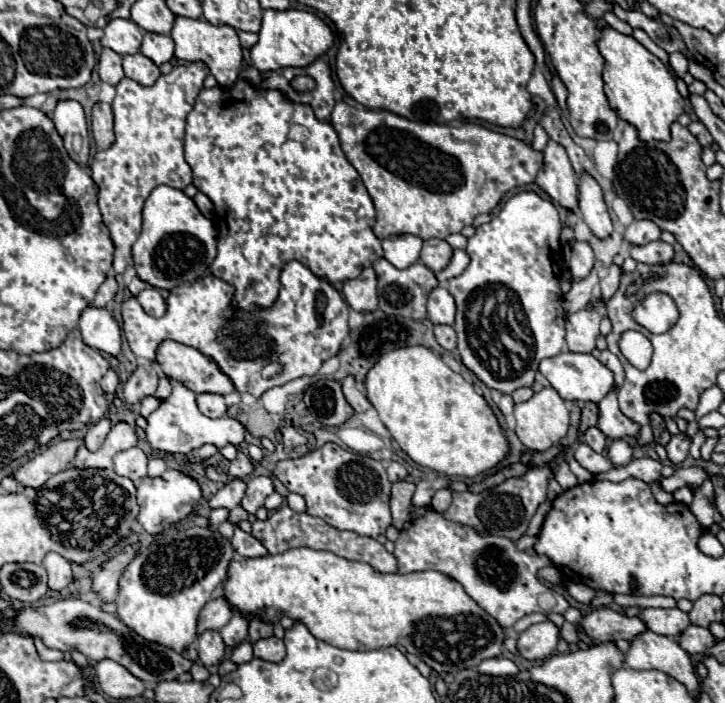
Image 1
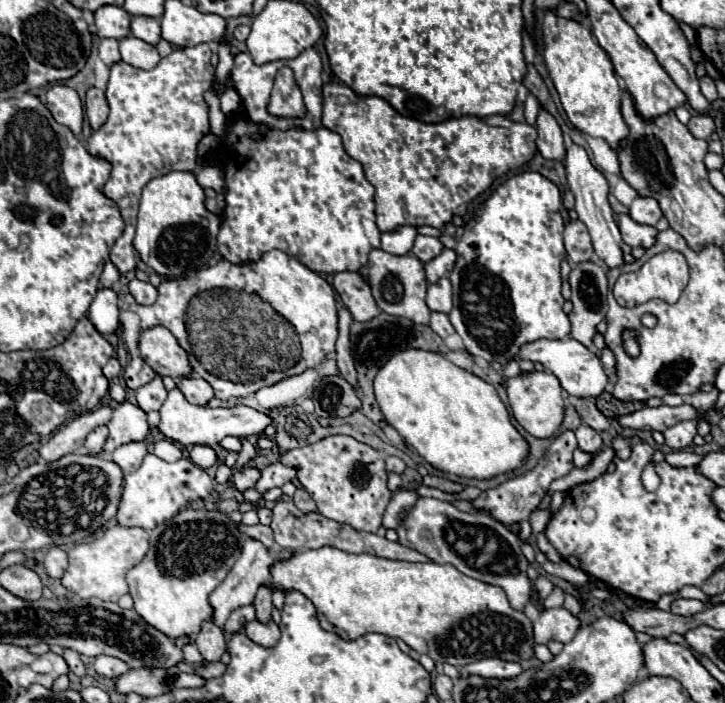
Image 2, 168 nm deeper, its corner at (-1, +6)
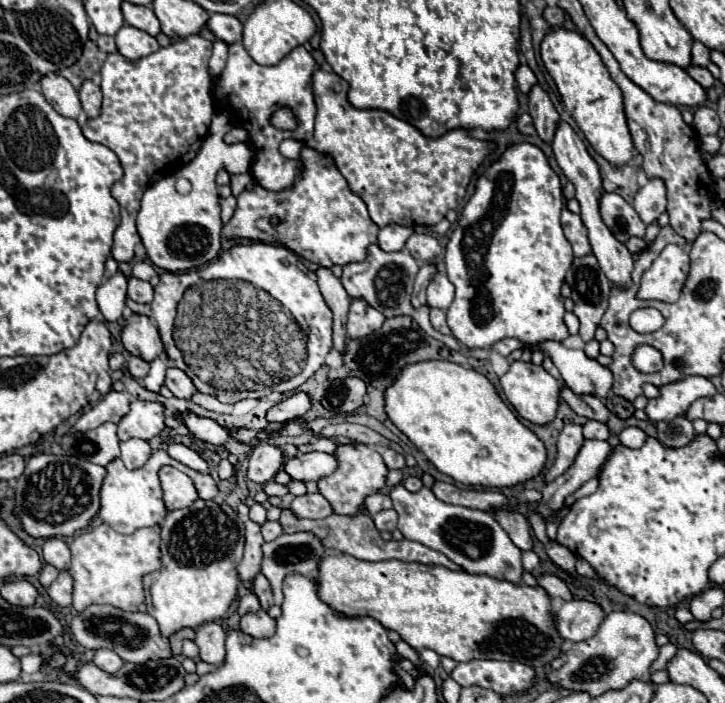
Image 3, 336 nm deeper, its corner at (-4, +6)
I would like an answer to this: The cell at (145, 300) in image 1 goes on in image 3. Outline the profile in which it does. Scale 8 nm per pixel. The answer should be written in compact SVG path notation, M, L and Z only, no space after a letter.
M128 279L128 297L136 303L150 303L154 299L154 289L148 281L142 279Z

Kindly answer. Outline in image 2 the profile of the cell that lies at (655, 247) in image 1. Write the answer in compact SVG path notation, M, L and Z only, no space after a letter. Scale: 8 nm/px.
M621 213L615 217L617 219L617 227L621 231L621 237L627 245L631 247L645 247L649 249L653 243L655 243L655 235L657 235L657 229L655 227L649 227L649 225L641 225L641 223L635 223L629 215Z

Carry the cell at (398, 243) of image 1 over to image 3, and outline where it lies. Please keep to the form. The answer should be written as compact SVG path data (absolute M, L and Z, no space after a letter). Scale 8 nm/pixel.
M392 225L392 227L384 227L378 233L378 245L384 251L402 251L408 237L414 233L412 227L402 227L402 225Z

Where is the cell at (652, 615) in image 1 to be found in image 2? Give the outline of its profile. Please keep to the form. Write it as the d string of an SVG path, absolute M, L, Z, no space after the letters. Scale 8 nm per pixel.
M677 599L671 605L671 611L675 615L685 615L685 617L691 617L691 615L695 615L695 613L699 613L703 609L705 609L705 603L697 601L697 599Z

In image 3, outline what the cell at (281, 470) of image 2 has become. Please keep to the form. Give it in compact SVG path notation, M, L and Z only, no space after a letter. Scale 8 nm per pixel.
M304 453L300 457L288 459L284 471L298 481L318 481L336 469L336 457L328 453Z

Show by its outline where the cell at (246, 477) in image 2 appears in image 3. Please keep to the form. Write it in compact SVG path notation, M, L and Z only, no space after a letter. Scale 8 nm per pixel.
M260 443L248 457L248 479L252 483L268 483L284 463L284 455L278 447Z

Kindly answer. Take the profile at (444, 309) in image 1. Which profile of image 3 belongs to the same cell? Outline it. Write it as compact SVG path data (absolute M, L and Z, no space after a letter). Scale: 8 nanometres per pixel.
M438 273L428 285L428 305L446 311L454 299L454 287L444 273Z

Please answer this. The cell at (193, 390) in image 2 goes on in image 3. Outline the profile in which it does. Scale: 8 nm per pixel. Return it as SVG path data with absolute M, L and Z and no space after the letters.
M168 369L166 373L166 387L178 397L178 399L192 399L196 393L196 387L192 379L182 371L182 369Z

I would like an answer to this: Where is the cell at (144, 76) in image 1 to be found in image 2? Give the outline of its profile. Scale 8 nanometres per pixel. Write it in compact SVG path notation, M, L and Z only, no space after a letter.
M129 35L129 39L119 41L119 53L125 63L139 67L139 69L153 69L161 59L153 45L141 39L135 39L133 35Z

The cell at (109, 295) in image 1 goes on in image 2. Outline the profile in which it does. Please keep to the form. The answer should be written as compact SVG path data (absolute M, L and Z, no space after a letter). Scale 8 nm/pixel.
M111 261L105 263L105 269L103 269L103 273L101 273L101 285L103 285L103 287L113 287L117 281L119 281L119 271L117 271L117 267L113 267Z

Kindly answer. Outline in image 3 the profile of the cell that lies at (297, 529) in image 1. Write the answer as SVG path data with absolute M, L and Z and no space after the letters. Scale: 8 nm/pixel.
M282 509L280 515L280 525L284 533L298 533L298 531L308 531L312 535L316 535L320 539L320 543L330 549L330 551L342 551L348 553L356 559L364 559L364 561L384 561L384 559L400 559L400 561L416 561L416 563L424 563L424 565L444 565L452 571L460 571L460 567L456 567L456 563L452 563L446 555L432 551L428 547L424 547L422 543L414 543L408 539L402 541L384 541L378 533L378 529L374 527L374 521L368 515L356 515L356 517L344 517L344 515L330 515L326 519L302 519L298 515L294 515L292 509Z

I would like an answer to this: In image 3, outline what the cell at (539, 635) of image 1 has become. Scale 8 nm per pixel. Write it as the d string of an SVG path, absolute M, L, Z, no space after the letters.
M572 599L558 609L556 629L566 641L584 641L596 633L602 619L604 611L596 603Z

